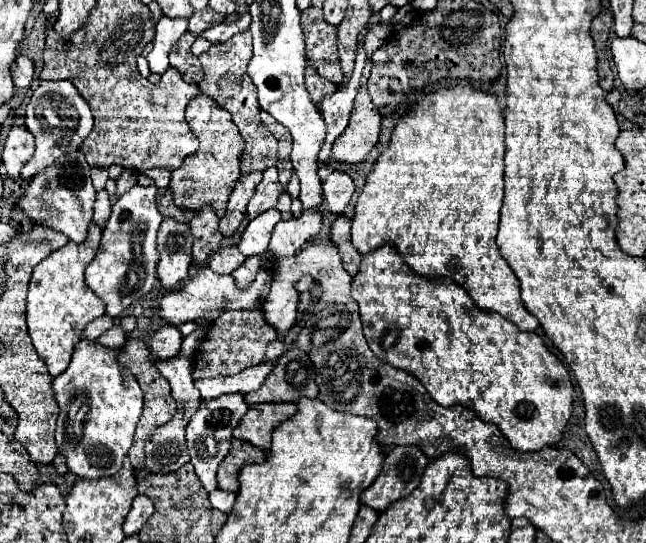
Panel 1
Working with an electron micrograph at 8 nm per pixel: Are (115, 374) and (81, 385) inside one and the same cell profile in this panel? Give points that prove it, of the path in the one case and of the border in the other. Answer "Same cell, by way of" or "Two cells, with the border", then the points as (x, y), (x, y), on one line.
Same cell, by way of (92, 370)

